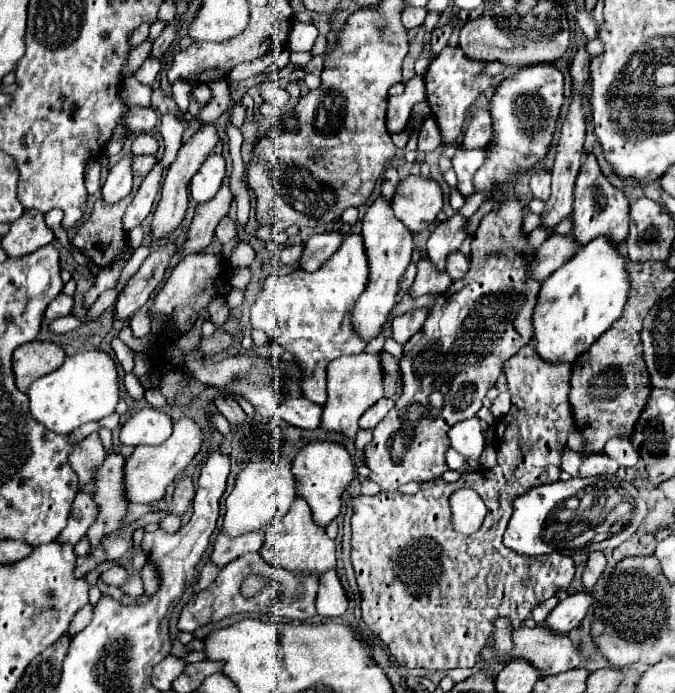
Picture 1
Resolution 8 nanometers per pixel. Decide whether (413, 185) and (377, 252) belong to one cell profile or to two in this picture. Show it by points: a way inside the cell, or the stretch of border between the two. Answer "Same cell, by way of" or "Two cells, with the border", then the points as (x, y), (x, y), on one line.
Two cells, with the border (390, 201), (394, 216), (414, 235)

